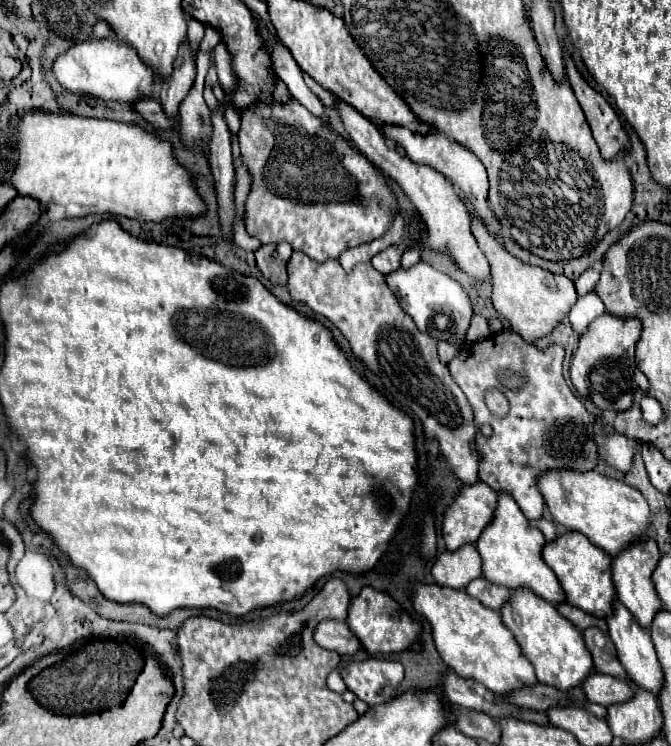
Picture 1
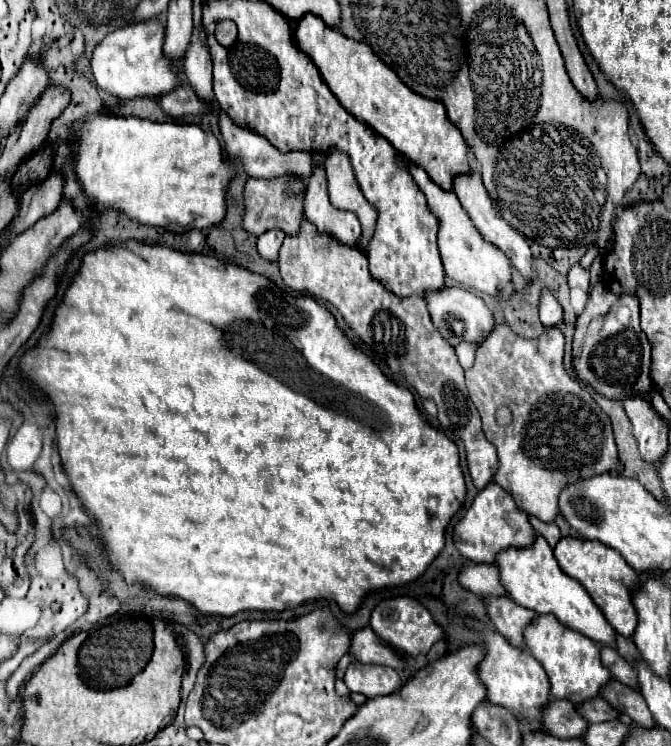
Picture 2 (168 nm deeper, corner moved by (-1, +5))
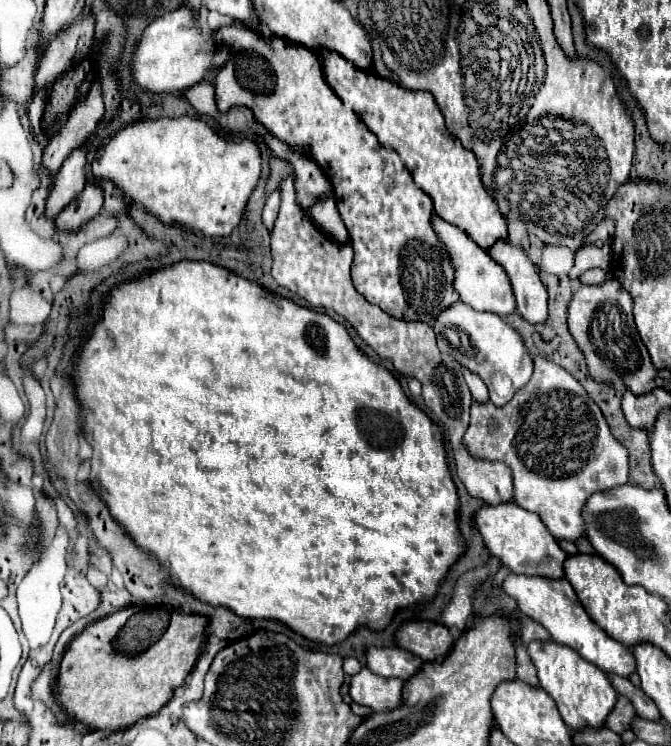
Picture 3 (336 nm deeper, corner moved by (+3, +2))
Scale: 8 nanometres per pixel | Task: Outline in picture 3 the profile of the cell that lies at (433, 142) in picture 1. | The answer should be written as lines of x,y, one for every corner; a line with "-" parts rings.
497,240
487,248
487,254
505,268
517,298
517,312
531,324
543,322
547,318
547,290
529,254
511,240

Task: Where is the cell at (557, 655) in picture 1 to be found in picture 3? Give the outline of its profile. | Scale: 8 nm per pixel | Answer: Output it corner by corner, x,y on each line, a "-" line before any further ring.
533,640
529,646
529,656
537,668
539,686
549,692
549,696
555,700
565,724
573,730
589,726
603,726
609,710
617,702
617,692
613,690
611,682
607,680
607,674
597,668
595,664
587,662
577,654
577,650
569,646
555,644
553,640

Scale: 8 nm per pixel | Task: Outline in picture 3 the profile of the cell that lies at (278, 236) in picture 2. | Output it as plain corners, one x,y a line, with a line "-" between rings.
275,190
267,198
267,204
263,208
263,226
267,228
267,232
273,232
273,226
275,226
275,220
277,220
277,212
279,212
279,190

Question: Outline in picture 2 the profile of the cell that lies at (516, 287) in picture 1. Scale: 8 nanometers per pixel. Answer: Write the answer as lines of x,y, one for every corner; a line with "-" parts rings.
581,265
571,267
569,271
569,287
581,287
583,291
589,291
589,271

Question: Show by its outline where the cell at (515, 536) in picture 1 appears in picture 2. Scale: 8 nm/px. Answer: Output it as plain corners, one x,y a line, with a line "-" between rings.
541,535
537,537
537,543
529,549
501,551
495,563
501,569
503,585
507,587
511,599
517,605
527,607
537,615
555,615
561,625
577,629
577,633
589,637
593,643
603,647
615,647
615,629
609,623
605,623
605,617
601,615
599,607
591,601
585,587
561,571
553,557
553,549

